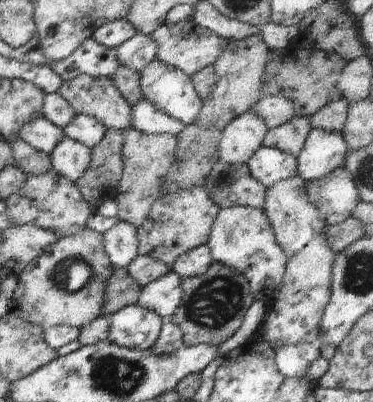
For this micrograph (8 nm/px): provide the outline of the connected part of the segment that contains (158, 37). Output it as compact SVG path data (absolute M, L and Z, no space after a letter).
M191 19L177 24L161 23L150 37L156 44L156 58L167 66L182 70L188 77L206 66L213 65L228 43L226 39L218 37L205 27L200 27Z

